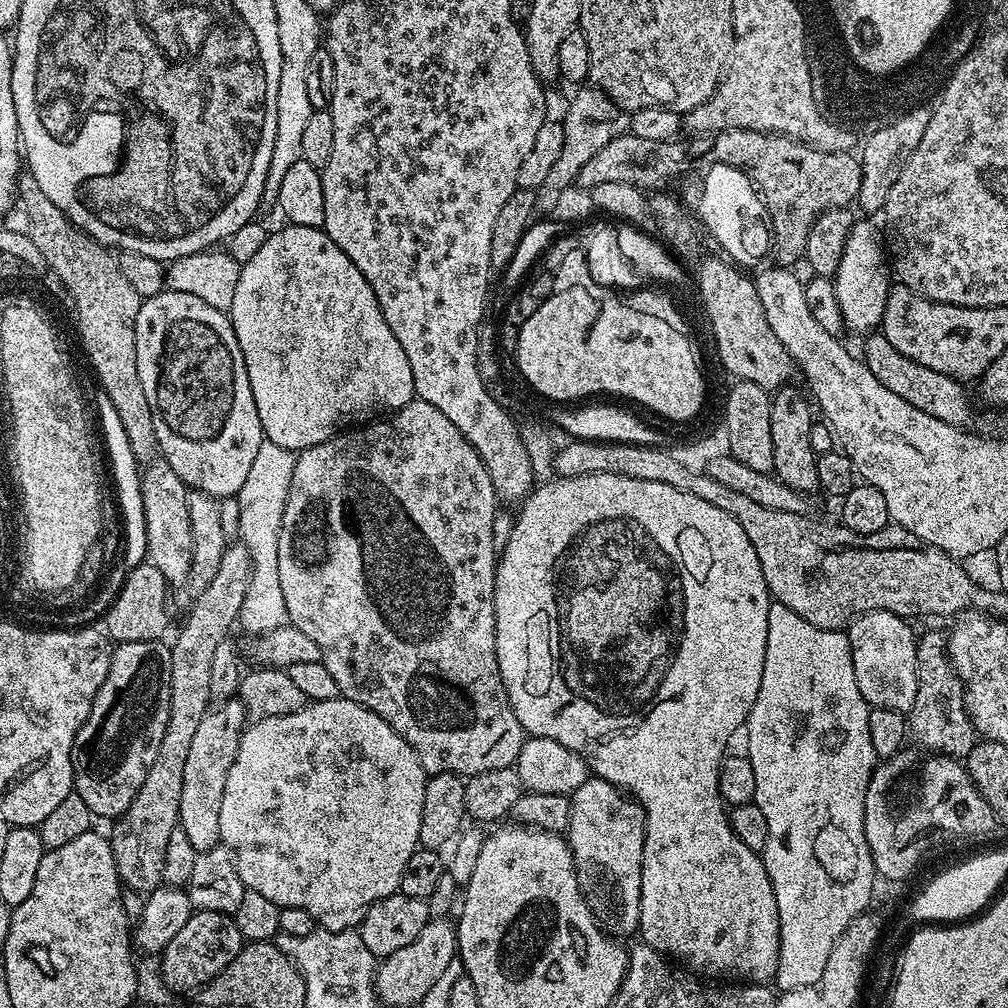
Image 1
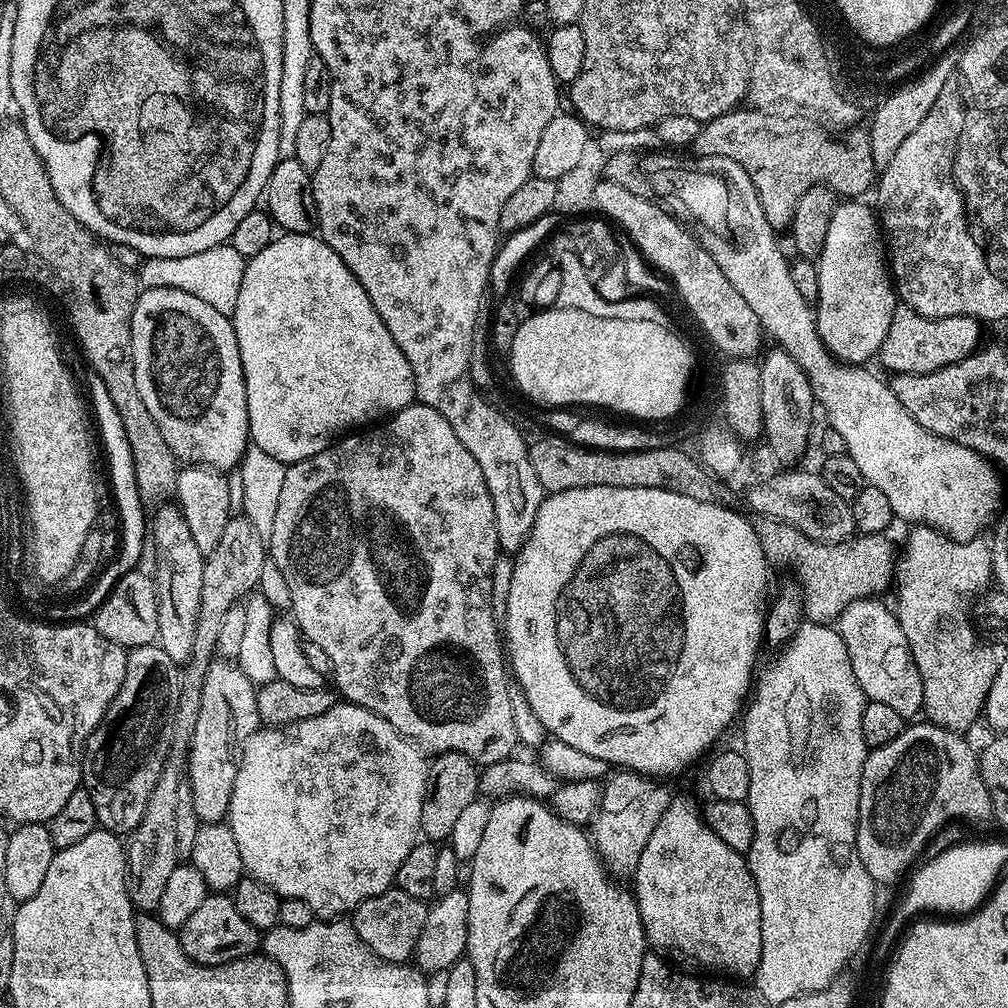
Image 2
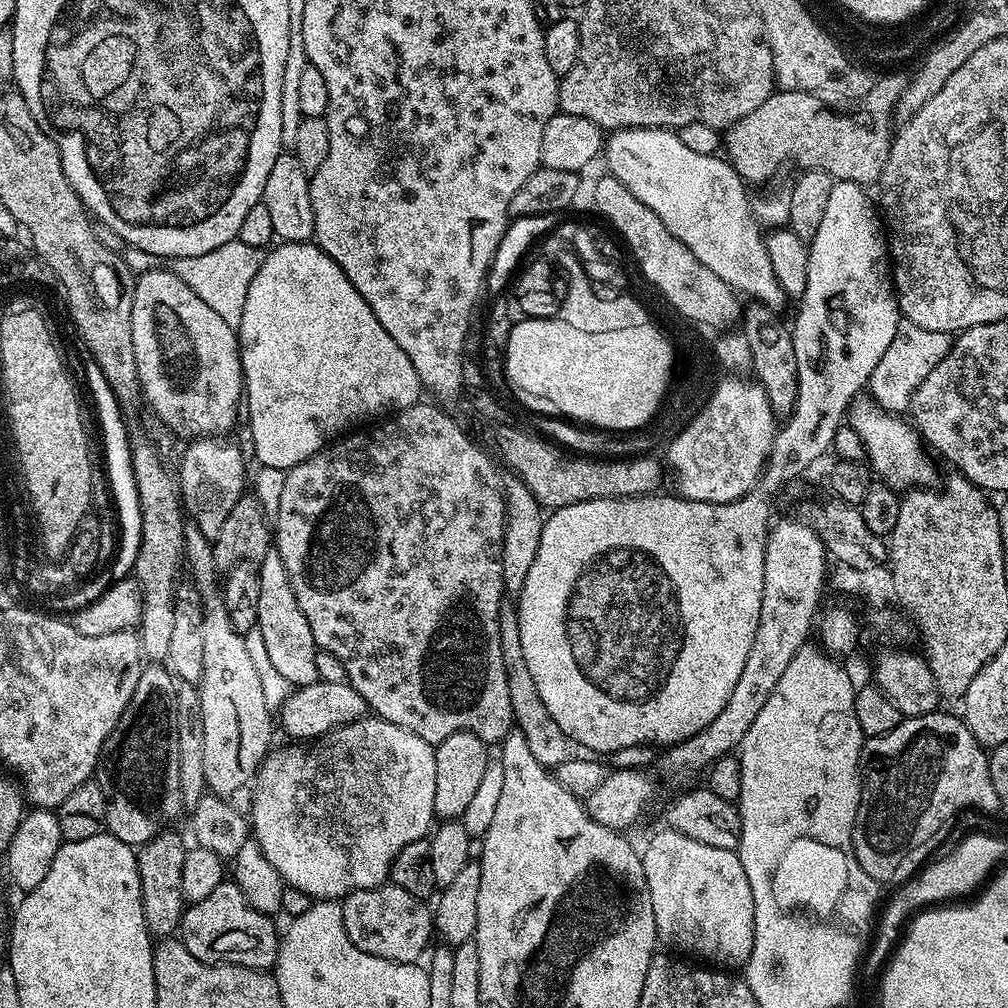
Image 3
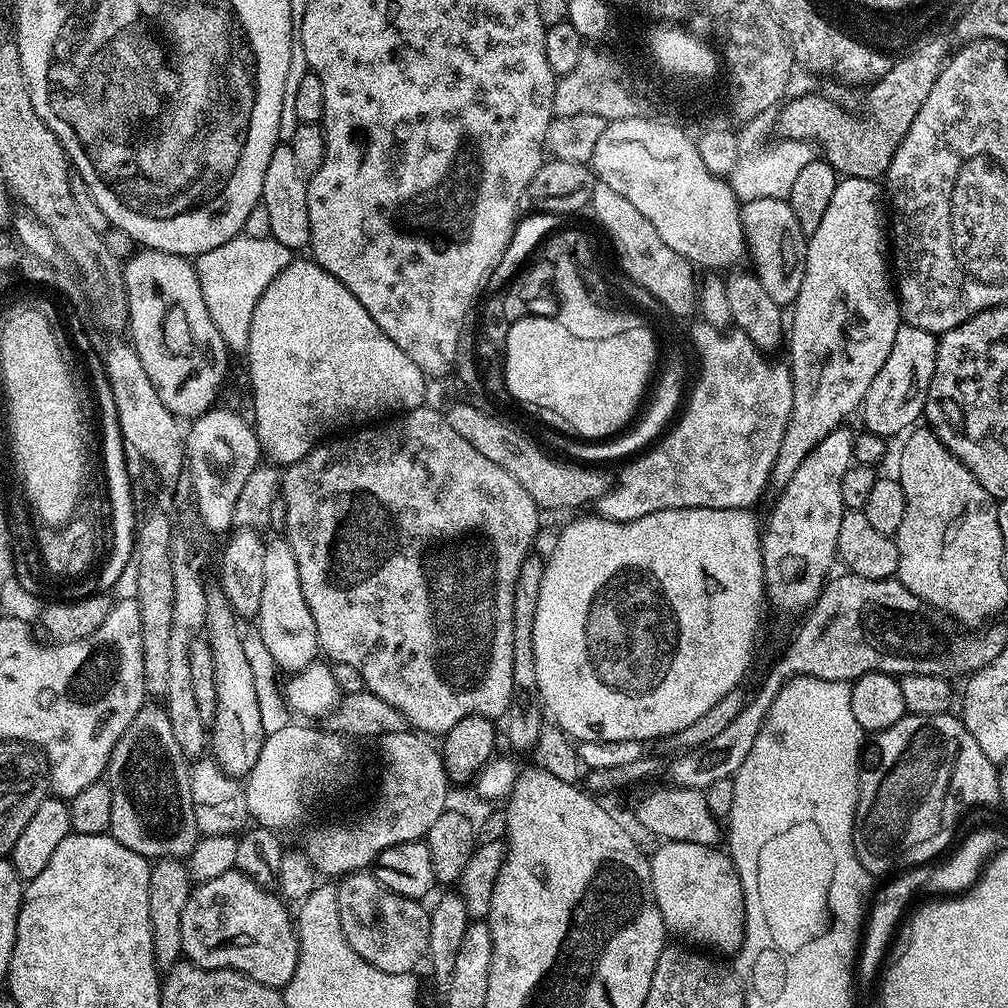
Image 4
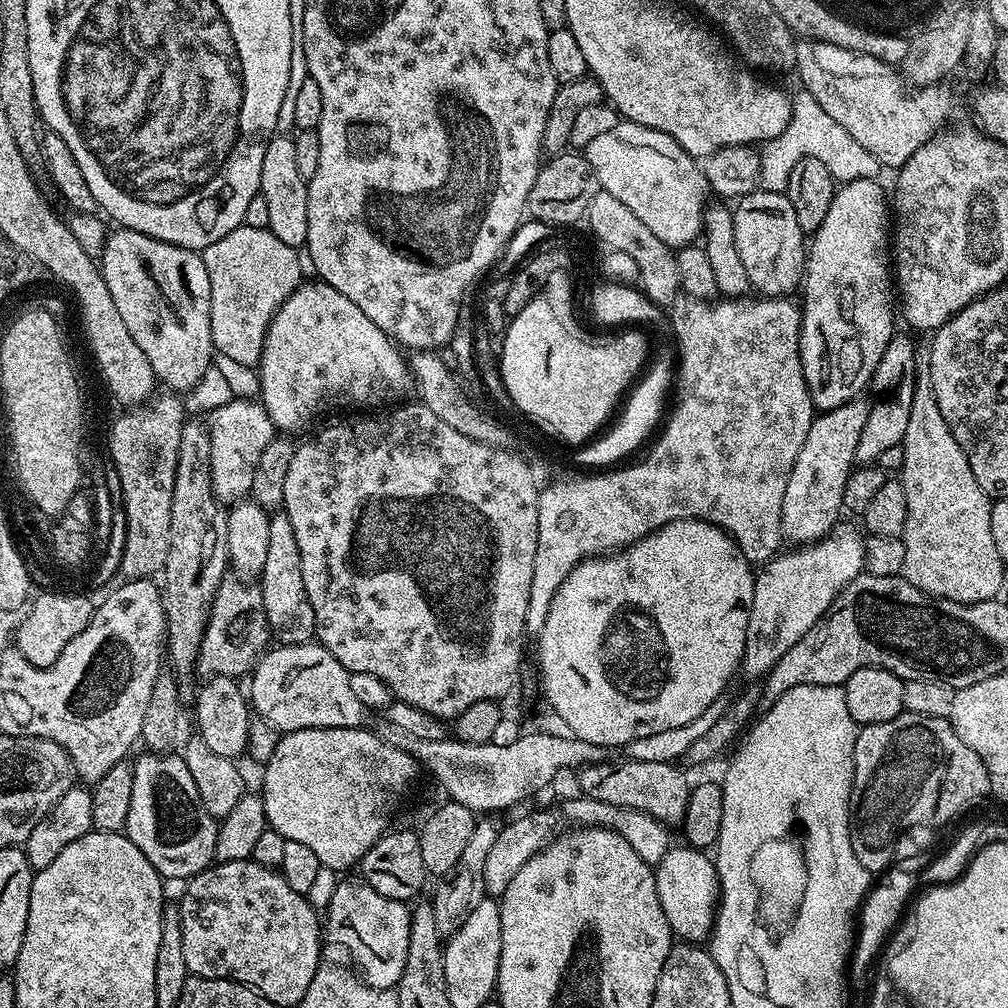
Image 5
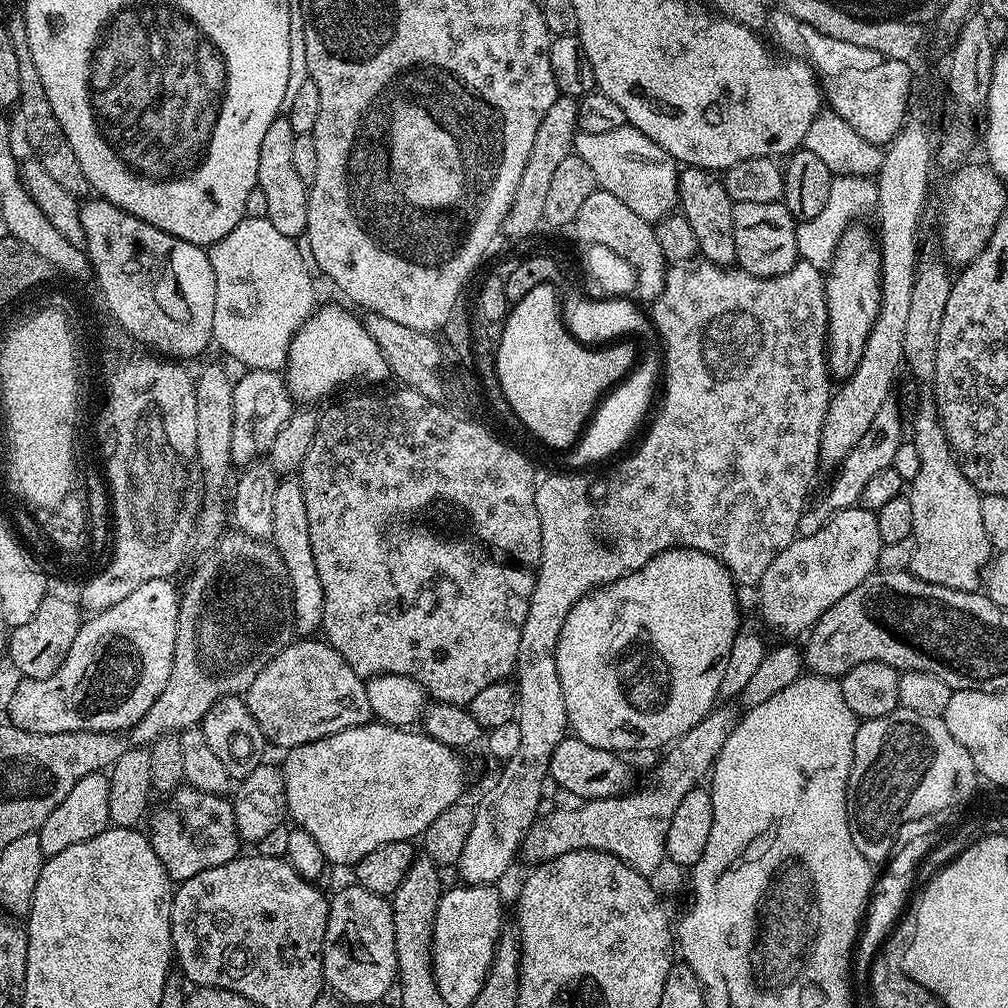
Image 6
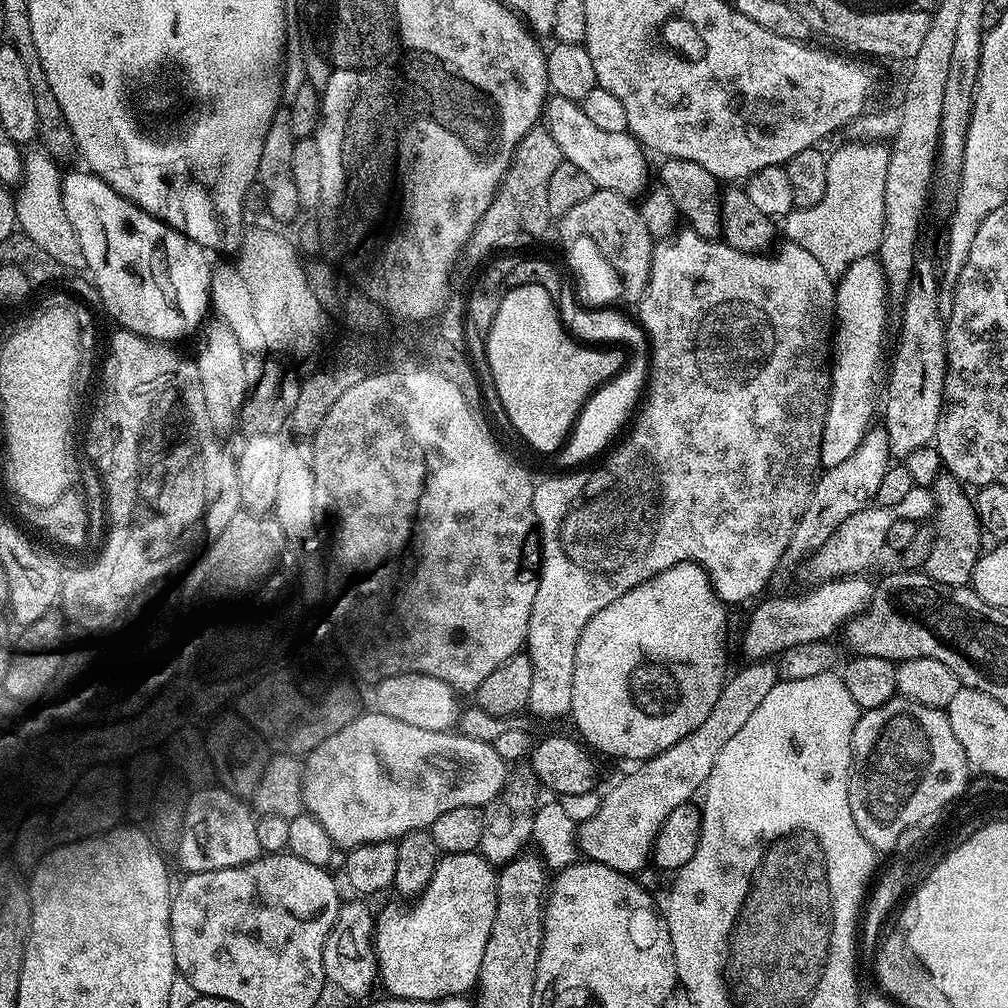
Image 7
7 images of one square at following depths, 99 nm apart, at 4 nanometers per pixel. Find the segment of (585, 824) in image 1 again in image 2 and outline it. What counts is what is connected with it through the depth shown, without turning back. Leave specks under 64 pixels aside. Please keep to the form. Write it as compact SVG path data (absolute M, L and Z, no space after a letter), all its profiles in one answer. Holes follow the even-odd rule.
M616 770L603 781L602 807L592 817L590 825L590 839L596 845L600 859L603 860L605 868L613 877L631 877L638 866L638 858L642 858L642 850L646 850L646 842L650 842L650 834L654 834L654 826L664 816L665 810L672 804L674 796L663 788L659 779L651 776L643 776L640 772L629 772L627 770Z

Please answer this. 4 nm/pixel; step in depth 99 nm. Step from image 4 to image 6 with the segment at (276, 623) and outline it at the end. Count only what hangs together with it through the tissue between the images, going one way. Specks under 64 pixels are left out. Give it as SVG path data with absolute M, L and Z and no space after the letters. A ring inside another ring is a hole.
M284 478L274 490L274 530L270 543L276 547L286 566L286 588L290 593L290 615L293 629L301 637L308 638L321 631L324 623L324 599L318 568L314 566L314 554L310 550L310 528L306 522L306 502L302 498L300 481Z

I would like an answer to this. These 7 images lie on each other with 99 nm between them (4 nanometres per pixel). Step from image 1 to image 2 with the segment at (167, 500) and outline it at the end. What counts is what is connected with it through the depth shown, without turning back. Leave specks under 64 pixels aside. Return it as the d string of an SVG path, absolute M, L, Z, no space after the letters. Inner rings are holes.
M169 502L155 509L150 520L150 544L156 547L156 572L154 579L158 585L158 643L162 650L177 666L183 666L194 654L194 636L198 630L198 606L202 603L202 570L206 557L198 545L194 543L194 537L190 535L190 526L186 526L186 518L180 513L175 503Z

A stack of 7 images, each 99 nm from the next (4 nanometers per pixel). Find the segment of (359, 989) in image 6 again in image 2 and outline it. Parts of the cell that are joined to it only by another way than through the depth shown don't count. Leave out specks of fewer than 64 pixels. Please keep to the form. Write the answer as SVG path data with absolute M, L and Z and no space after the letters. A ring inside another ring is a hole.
M390 887L374 898L366 898L351 913L350 923L352 928L378 954L378 958L389 960L391 964L403 964L413 959L418 938L426 926L429 905L418 898L410 898L410 894L401 888Z

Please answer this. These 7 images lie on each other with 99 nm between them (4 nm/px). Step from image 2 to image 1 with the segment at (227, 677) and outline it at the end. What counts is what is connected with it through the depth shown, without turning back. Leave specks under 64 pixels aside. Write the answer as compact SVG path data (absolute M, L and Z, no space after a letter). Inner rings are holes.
M230 698L216 707L209 709L209 712L203 716L202 723L194 734L182 778L182 795L177 823L188 835L196 852L215 848L221 841L219 819L223 791L226 788L226 777L240 745L240 734L246 724L244 708L239 699Z

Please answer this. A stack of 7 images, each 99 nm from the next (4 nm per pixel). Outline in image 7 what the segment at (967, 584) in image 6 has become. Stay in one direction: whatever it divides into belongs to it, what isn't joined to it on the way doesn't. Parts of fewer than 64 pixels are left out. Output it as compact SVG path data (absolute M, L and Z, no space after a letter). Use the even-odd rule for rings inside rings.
M941 474L935 482L934 543L928 555L927 575L940 584L964 586L972 579L974 566L982 555L980 519L976 517L976 505L963 492L961 481L951 474Z

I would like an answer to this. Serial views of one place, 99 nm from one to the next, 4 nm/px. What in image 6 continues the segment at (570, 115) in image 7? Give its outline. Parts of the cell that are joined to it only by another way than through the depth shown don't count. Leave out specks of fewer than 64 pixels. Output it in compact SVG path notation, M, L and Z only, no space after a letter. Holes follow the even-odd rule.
M625 126L606 134L580 132L574 140L574 152L584 159L590 170L594 170L597 185L630 206L638 218L657 222L677 207L678 161L637 128Z

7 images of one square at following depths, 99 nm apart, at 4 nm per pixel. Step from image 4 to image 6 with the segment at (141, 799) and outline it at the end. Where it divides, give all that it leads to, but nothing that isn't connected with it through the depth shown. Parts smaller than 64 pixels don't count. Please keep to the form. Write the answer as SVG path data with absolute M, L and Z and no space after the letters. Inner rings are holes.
M181 786L171 793L168 808L160 808L152 816L152 832L150 839L154 846L154 854L162 862L173 881L183 882L194 878L194 874L202 874L202 870L210 870L214 866L222 866L235 860L242 852L242 841L238 834L238 826L234 822L234 810L231 799L223 795L212 795L201 792L199 788Z

